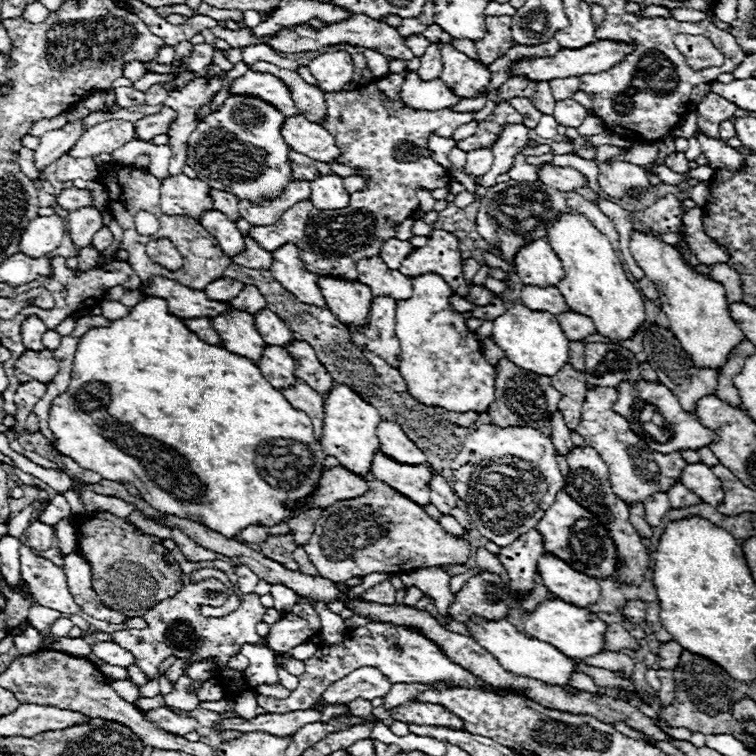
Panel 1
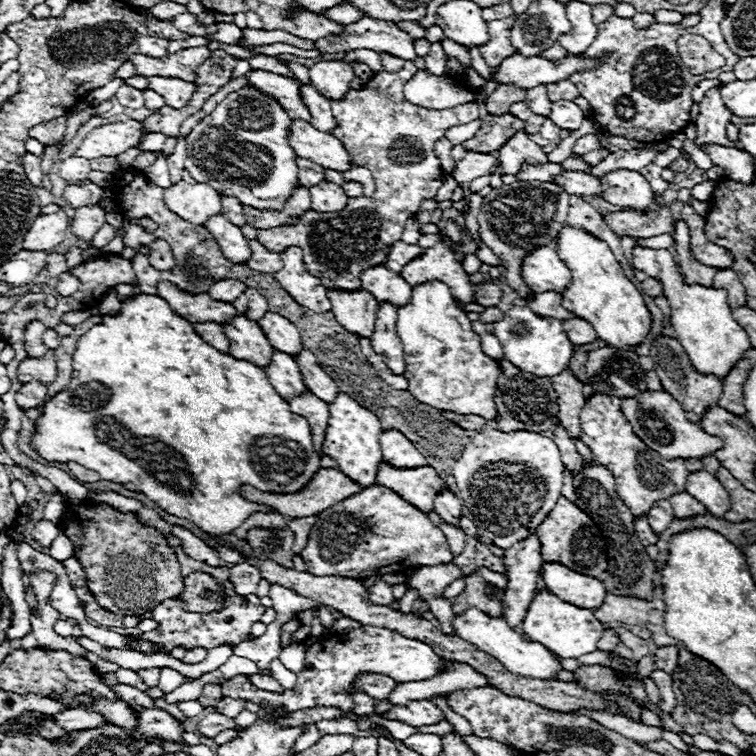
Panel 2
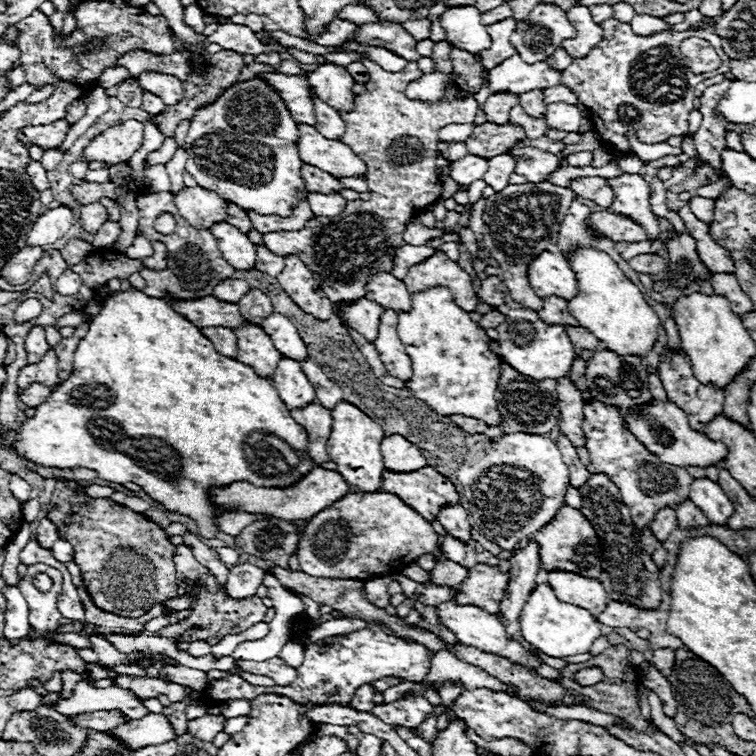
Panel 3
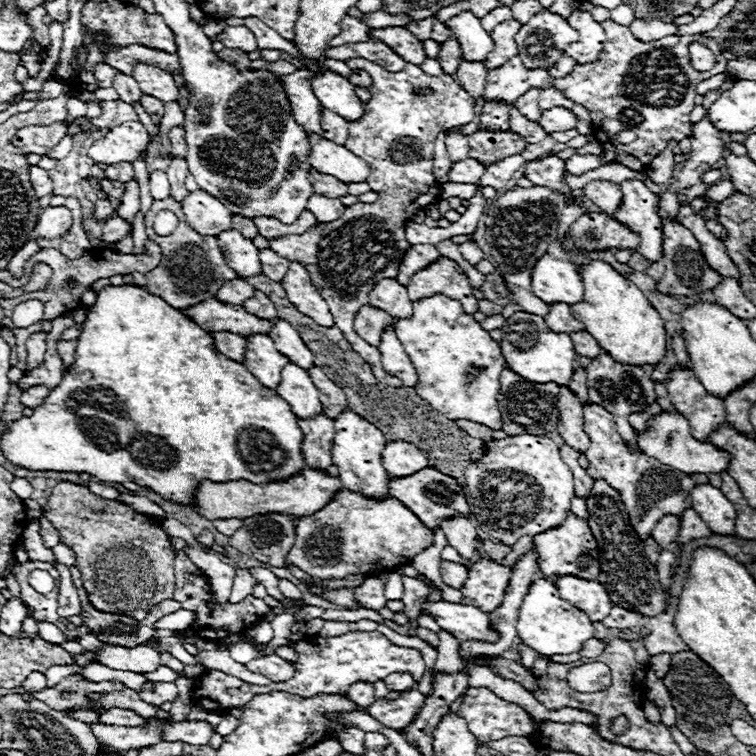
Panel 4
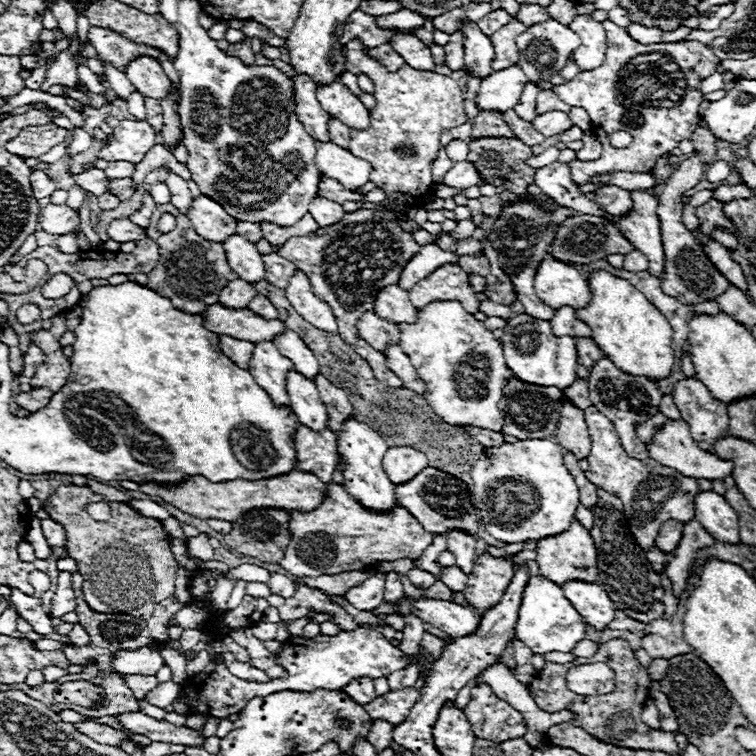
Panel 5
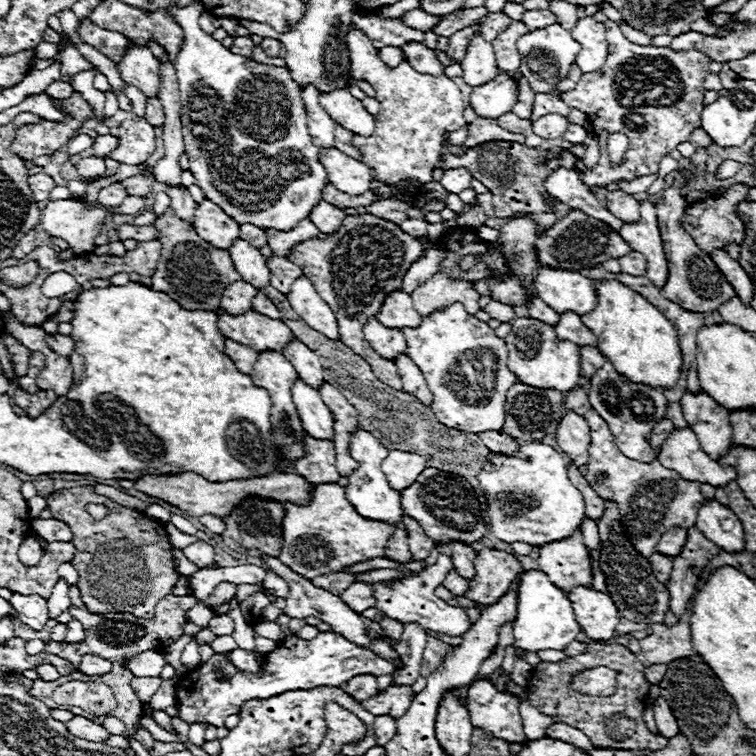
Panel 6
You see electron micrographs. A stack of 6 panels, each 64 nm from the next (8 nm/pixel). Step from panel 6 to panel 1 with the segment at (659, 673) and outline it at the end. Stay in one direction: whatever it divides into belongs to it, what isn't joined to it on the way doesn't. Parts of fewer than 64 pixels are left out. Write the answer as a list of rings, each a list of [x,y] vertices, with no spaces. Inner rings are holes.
[[[676,640],[660,644],[660,650],[658,650],[658,664],[660,664],[660,668],[674,670],[678,666],[678,662],[680,662],[680,654],[682,652],[684,652],[684,648]]]

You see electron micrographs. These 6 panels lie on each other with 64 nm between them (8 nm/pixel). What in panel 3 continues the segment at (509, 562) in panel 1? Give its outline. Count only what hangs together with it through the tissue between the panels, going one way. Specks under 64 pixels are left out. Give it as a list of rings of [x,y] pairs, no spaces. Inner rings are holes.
[[[530,540],[526,548],[518,548],[512,556],[510,556],[510,582],[506,588],[506,594],[502,598],[502,606],[500,606],[500,614],[498,618],[502,618],[502,624],[506,626],[506,632],[510,636],[518,636],[520,634],[520,614],[522,608],[528,600],[528,596],[532,594],[534,586],[536,586],[536,574],[542,568],[542,560],[540,560],[540,548],[536,544],[536,540]]]

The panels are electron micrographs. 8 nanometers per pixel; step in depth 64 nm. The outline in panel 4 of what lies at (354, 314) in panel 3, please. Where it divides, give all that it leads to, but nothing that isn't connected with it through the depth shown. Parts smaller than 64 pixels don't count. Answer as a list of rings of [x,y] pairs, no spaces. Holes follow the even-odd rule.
[[[370,304],[362,306],[358,310],[358,314],[354,316],[354,330],[358,332],[360,338],[364,338],[366,342],[378,346],[380,344],[380,336],[384,332],[384,328],[392,322],[392,318],[384,312],[384,310],[378,310]]]

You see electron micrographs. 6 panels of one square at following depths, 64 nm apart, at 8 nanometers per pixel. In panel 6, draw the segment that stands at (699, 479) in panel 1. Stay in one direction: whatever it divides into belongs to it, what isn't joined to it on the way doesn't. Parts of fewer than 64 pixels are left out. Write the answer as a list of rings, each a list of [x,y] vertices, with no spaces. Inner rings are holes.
[[[716,498],[702,502],[696,526],[718,548],[744,550],[744,530],[738,516],[728,506],[720,504]]]

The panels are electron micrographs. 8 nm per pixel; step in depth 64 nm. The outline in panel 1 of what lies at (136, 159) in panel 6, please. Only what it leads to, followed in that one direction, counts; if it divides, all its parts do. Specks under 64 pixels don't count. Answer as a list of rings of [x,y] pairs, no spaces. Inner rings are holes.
[[[108,120],[100,122],[92,128],[88,128],[78,144],[68,152],[74,158],[86,158],[86,156],[98,156],[98,154],[110,154],[122,144],[134,140],[134,124],[126,120]]]

